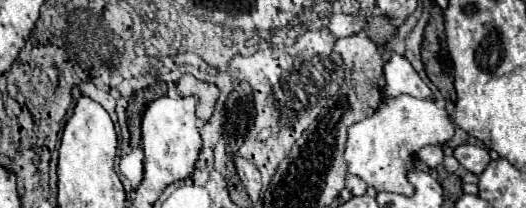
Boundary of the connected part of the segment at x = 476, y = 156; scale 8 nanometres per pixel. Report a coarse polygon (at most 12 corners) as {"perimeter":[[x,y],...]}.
{"perimeter":[[463,144],[453,154],[461,166],[481,174],[491,162],[481,146]]}

